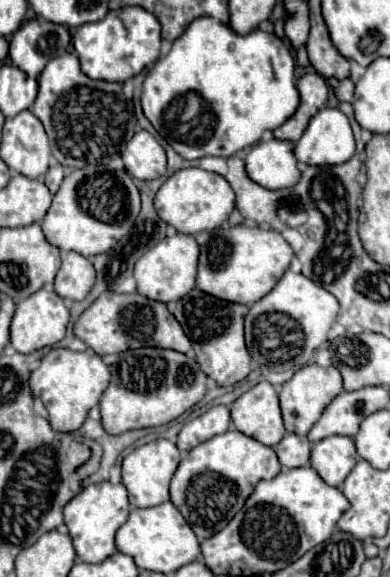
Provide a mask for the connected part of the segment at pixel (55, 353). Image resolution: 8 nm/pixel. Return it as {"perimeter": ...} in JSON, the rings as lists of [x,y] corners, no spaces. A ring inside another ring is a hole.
{"perimeter":[[[52,348],[42,358],[42,364],[30,374],[30,380],[28,380],[32,388],[32,396],[44,402],[50,414],[50,426],[56,432],[78,430],[84,424],[88,410],[98,404],[108,382],[110,382],[108,366],[90,348],[84,352],[74,352],[68,348]]]}

